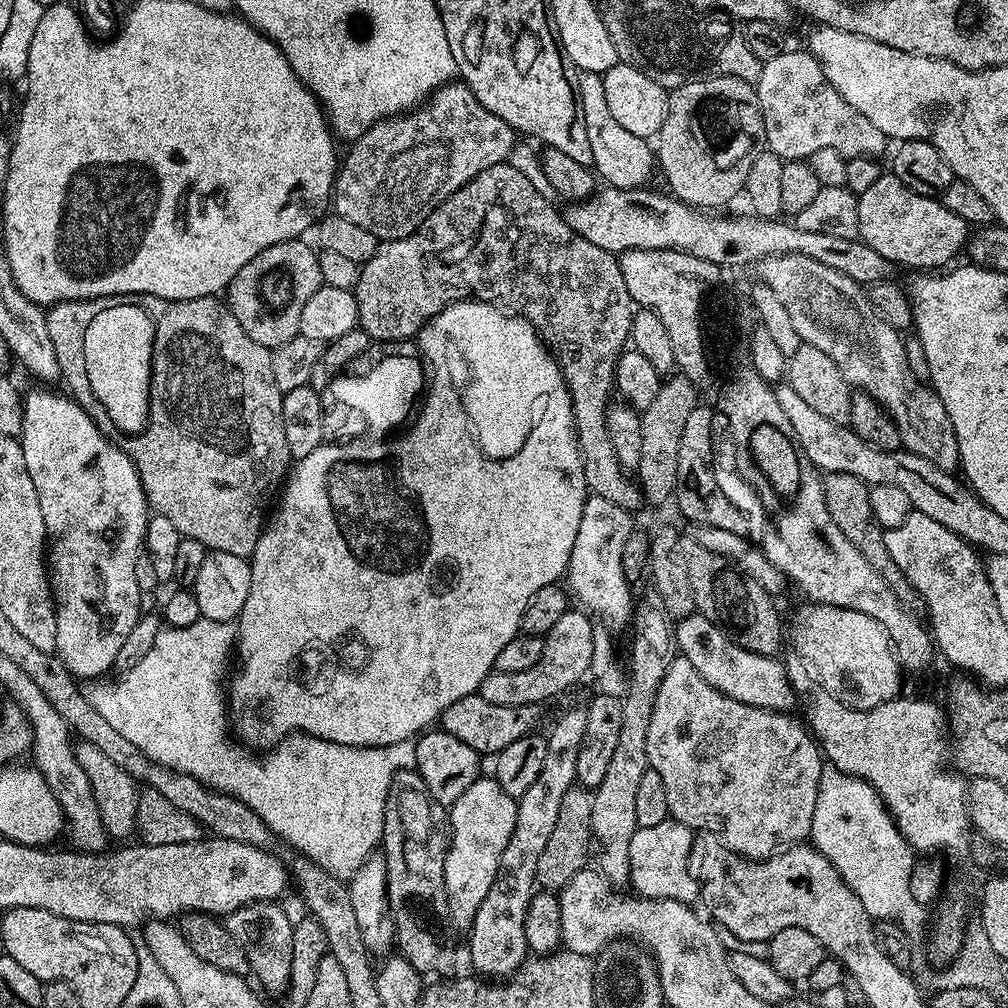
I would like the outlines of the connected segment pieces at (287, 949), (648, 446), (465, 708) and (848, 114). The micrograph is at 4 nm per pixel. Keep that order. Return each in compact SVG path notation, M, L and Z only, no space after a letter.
M260 900L227 913L222 920L224 928L230 930L242 950L246 950L246 958L252 967L251 975L257 976L261 986L268 992L283 993L288 987L294 923L286 913L279 903Z
M681 374L673 375L660 385L658 396L650 406L641 411L641 453L636 467L636 480L640 485L647 505L660 506L675 495L678 474L679 439L690 414L698 407L700 400L694 385Z
M479 694L458 698L454 706L450 706L441 714L438 724L446 734L454 734L458 742L466 742L470 750L480 753L481 757L492 758L497 752L506 750L510 742L518 742L518 738L531 736L537 731L536 723L540 720L541 705L526 706L494 706L494 702L486 702Z
M785 50L776 58L761 63L760 77L754 87L764 119L767 151L780 160L807 160L814 150L827 148L838 150L838 154L845 158L880 158L884 151L889 151L888 137L874 126L874 122L870 122L870 118L850 106L850 102L846 102L838 90L834 90L820 63L807 50Z

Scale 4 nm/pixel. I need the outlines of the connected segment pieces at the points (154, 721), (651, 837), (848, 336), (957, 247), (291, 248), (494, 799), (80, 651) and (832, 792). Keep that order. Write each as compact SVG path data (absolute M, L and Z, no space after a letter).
M203 618L181 628L161 627L158 638L154 638L154 646L150 646L142 662L123 673L117 684L96 682L87 689L90 706L94 706L94 710L98 710L98 714L102 714L102 718L106 718L114 730L119 730L126 742L134 742L134 746L138 746L146 758L175 772L190 774L190 778L198 778L198 782L213 792L246 802L246 806L250 806L250 810L254 810L254 814L258 814L258 818L270 826L273 837L280 839L281 836L290 847L296 848L292 850L309 856L330 874L351 878L381 847L388 791L397 772L415 765L416 740L363 748L342 746L304 732L294 732L275 748L269 748L263 754L253 754L230 735L226 688L222 683L225 679L224 667L228 664L228 655L233 655L237 635L237 629L231 623Z
M671 818L658 822L658 826L637 828L634 838L630 838L631 891L637 897L649 900L673 900L695 905L700 900L700 882L690 874L693 835L693 829Z
M802 254L767 256L765 260L759 261L758 268L759 283L770 286L770 290L778 294L778 298L786 306L786 311L790 313L794 330L798 330L800 341L810 346L818 346L818 350L823 350L836 363L838 370L842 370L842 378L846 378L848 385L865 392L879 402L894 422L901 445L907 451L934 462L934 466L955 469L960 463L958 438L946 414L946 406L942 406L933 388L912 373L906 362L906 350L901 333L880 317L880 313L872 307L867 291L850 278L846 278L846 274L830 270L830 266L822 266L822 262L814 262L814 258L806 258Z
M881 174L878 182L874 182L874 186L869 186L861 196L856 197L856 201L859 239L863 240L866 246L878 250L878 254L882 254L882 258L889 260L893 266L900 267L901 264L904 268L916 268L912 270L940 270L951 265L951 260L959 252L961 255L965 251L970 235L969 224L958 218L958 214L950 214L950 210L946 210L946 206L941 204L937 197L923 196L910 190L910 186L902 183L897 176Z
M297 238L262 250L258 258L250 258L250 262L234 274L226 289L226 303L234 318L238 318L238 326L242 326L254 342L271 350L300 335L302 306L306 306L310 294L322 283L317 249L304 242Z
M494 778L475 780L470 790L466 790L466 794L462 794L462 798L450 806L450 839L444 873L448 918L457 929L467 930L472 927L478 906L482 906L490 886L494 886L502 850L506 850L510 834L514 834L515 821L516 800L506 794L506 790L502 790Z
M36 387L40 388L34 389L33 392L25 391L23 393L24 421L22 422L22 430L18 439L22 446L22 454L26 458L26 470L30 470L30 479L34 482L34 490L38 490L38 502L42 505L42 518L46 526L46 563L50 569L50 587L56 602L56 625L58 626L55 653L66 666L66 670L70 670L72 676L79 678L81 681L88 680L87 682L92 682L97 678L103 677L100 676L103 672L109 671L111 673L113 671L118 658L118 650L126 642L126 637L130 635L130 630L134 630L134 626L142 615L142 609L140 609L142 593L134 578L134 566L136 560L142 555L142 545L144 543L144 535L148 529L150 509L148 507L148 499L145 498L142 490L142 482L138 478L136 463L118 445L111 444L100 433L98 426L92 421L87 410L75 398L65 394L63 391L61 391L62 393L51 392L48 389L51 387Z
M825 765L819 776L818 797L814 806L809 839L811 845L826 857L838 870L841 878L854 890L872 919L878 922L882 920L895 921L912 940L916 940L916 937L922 935L924 930L927 931L927 907L916 902L910 892L911 874L916 867L913 849L905 841L896 824L895 817L888 811L884 800L877 794L877 790L872 784L839 771L832 765Z

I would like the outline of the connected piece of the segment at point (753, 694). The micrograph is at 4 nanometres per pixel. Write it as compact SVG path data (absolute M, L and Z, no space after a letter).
M699 610L691 612L676 624L676 647L679 655L684 656L686 662L690 662L690 666L694 666L694 670L698 670L710 686L714 686L714 690L734 698L734 702L746 702L746 706L758 706L771 712L788 712L797 707L798 696L792 687L789 669L784 669L776 656L754 654L738 646L728 633L721 630L720 625L710 622L708 615Z

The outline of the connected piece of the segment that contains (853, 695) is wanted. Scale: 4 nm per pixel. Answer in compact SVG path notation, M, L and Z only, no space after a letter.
M811 602L805 605L794 618L792 634L792 644L799 657L797 665L804 673L805 679L852 711L866 712L896 699L903 689L901 686L904 672L886 626L862 611Z

